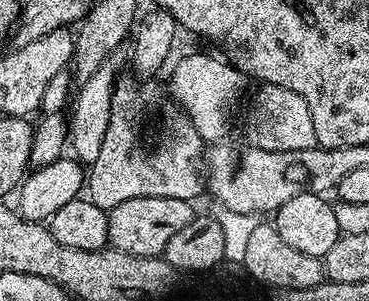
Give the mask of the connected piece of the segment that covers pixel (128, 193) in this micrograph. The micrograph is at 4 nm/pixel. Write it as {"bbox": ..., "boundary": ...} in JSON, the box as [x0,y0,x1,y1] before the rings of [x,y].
{"bbox":[87,79,207,210],"boundary":[[[118,79],[113,86],[103,162],[92,165],[88,173],[87,199],[106,210],[131,198],[196,201],[196,196],[207,188],[201,147],[199,130],[195,130],[191,118],[178,104],[170,103],[170,108],[161,100],[152,104],[148,94],[135,81]]]}

